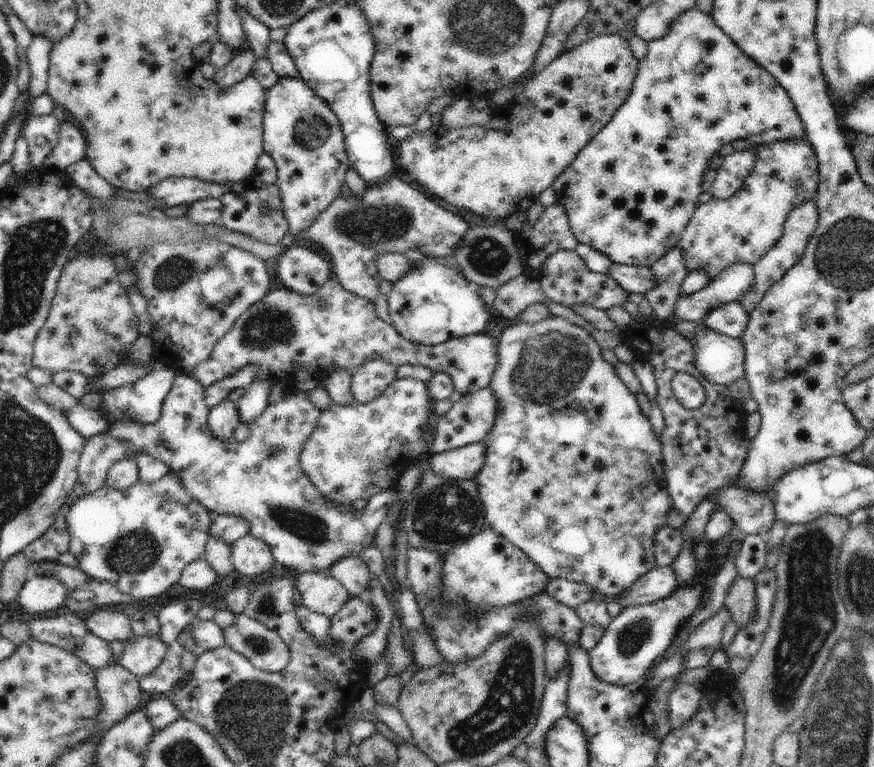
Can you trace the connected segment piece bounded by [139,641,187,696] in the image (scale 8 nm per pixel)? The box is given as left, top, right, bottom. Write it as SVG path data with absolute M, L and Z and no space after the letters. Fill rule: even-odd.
M174 641L168 647L161 665L155 672L139 680L142 692L150 692L154 696L168 696L173 688L187 676L181 667L182 653L183 647L178 641Z

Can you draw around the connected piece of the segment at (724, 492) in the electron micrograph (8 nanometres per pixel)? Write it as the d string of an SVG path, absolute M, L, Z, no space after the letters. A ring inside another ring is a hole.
M732 485L714 489L709 496L730 515L742 536L757 534L767 537L776 521L775 506L766 492L745 491Z

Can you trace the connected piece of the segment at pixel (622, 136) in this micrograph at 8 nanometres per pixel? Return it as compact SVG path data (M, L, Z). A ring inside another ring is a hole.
M696 6L688 9L669 28L665 37L647 43L647 53L644 60L639 61L637 75L627 96L626 102L615 112L610 122L579 152L574 162L558 176L551 186L557 196L558 203L566 209L569 225L574 236L580 243L588 244L610 257L613 263L627 265L640 265L650 268L657 260L660 260L669 250L677 246L682 231L686 228L694 211L700 205L702 192L702 178L708 168L708 162L714 154L718 153L722 146L734 142L734 140L750 140L753 146L771 145L778 141L804 141L808 144L806 129L792 99L786 89L778 84L778 81L765 68L762 68L755 60L752 60L737 44L714 22L711 15L706 15ZM678 127L680 132L674 137L670 136L670 128Z

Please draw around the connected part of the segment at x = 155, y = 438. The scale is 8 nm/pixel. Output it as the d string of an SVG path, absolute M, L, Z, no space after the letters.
M178 374L164 399L161 417L154 424L142 424L128 415L114 422L106 420L108 425L106 432L86 439L77 466L76 486L58 511L57 520L51 524L50 530L25 548L24 554L32 563L58 561L60 556L69 550L71 536L66 515L71 506L78 499L102 488L108 471L114 463L128 458L136 460L140 453L147 453L166 464L169 472L180 479L186 492L213 516L232 515L246 519L249 522L249 533L270 547L275 562L278 562L282 568L296 570L297 576L309 572L330 574L331 567L341 558L358 557L360 552L373 544L379 524L388 518L389 508L398 499L404 500L406 494L396 492L394 486L375 494L368 500L366 508L357 511L352 505L332 503L313 486L299 461L304 445L312 436L321 413L310 402L308 392L292 393L284 396L280 402L268 405L256 420L246 425L250 429L250 436L242 442L238 439L218 440L207 423L210 411L206 406L205 388L194 377Z

